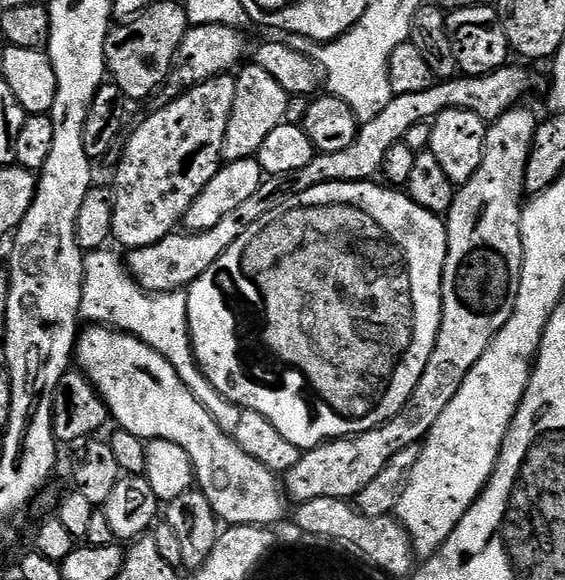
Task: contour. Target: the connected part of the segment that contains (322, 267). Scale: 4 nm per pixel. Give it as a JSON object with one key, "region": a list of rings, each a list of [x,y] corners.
{"region":[[[376,183],[323,184],[298,194],[298,198],[290,198],[290,202],[278,206],[278,210],[270,210],[266,218],[258,218],[258,222],[246,229],[236,239],[234,246],[230,246],[230,250],[226,250],[226,254],[222,254],[222,258],[218,258],[218,262],[214,262],[214,266],[210,266],[210,270],[206,270],[206,274],[199,276],[187,289],[192,349],[214,390],[242,410],[262,414],[262,418],[278,429],[282,438],[294,442],[294,446],[302,450],[368,432],[399,414],[406,406],[414,386],[418,386],[418,378],[422,378],[422,370],[426,370],[426,362],[438,338],[442,314],[440,291],[448,249],[445,221],[415,204],[403,191]]]}

